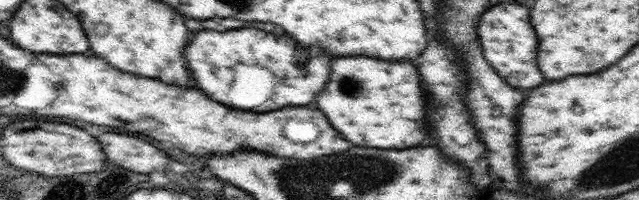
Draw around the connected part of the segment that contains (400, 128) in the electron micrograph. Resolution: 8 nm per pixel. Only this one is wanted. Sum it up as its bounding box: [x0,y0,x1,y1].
[316,57,428,149]

